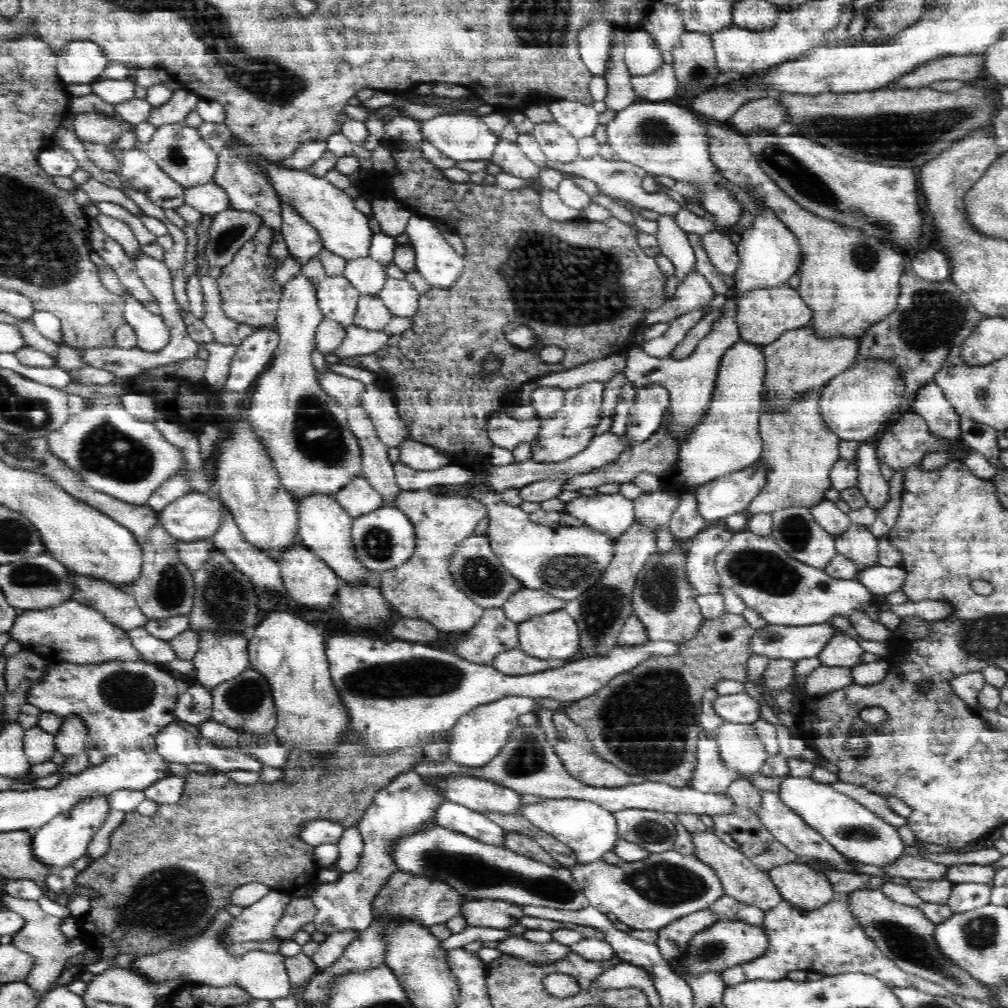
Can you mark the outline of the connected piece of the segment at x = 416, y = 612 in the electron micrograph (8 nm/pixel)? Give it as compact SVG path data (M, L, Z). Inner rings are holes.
M402 489L394 506L413 521L417 543L413 555L404 564L382 573L382 596L403 617L426 619L443 633L470 632L481 619L485 608L456 587L450 562L460 542L474 535L478 522L487 516L487 506L471 496L436 495L427 489Z

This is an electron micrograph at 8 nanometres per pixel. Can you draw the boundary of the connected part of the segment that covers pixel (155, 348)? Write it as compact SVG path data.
M132 294L126 297L124 318L137 334L137 347L146 352L160 352L171 337L166 320L144 308Z

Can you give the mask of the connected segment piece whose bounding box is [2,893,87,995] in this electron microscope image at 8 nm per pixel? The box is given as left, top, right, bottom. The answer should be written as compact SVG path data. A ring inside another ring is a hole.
M5 893L2 896L2 904L8 910L21 913L24 916L25 926L18 930L17 934L11 936L11 943L16 945L18 949L24 949L25 952L32 953L36 957L36 964L24 981L36 995L43 994L49 984L61 976L64 964L72 956L85 952L87 948L86 941L82 941L82 938L78 937L66 937L61 926L64 923L64 917L50 916L49 913L41 909L41 905L37 901L16 898Z

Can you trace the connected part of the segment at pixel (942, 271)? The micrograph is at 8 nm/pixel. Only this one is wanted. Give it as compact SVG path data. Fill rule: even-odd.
M937 248L918 252L912 258L909 257L910 268L920 278L929 281L943 281L949 278L951 264L949 258Z

